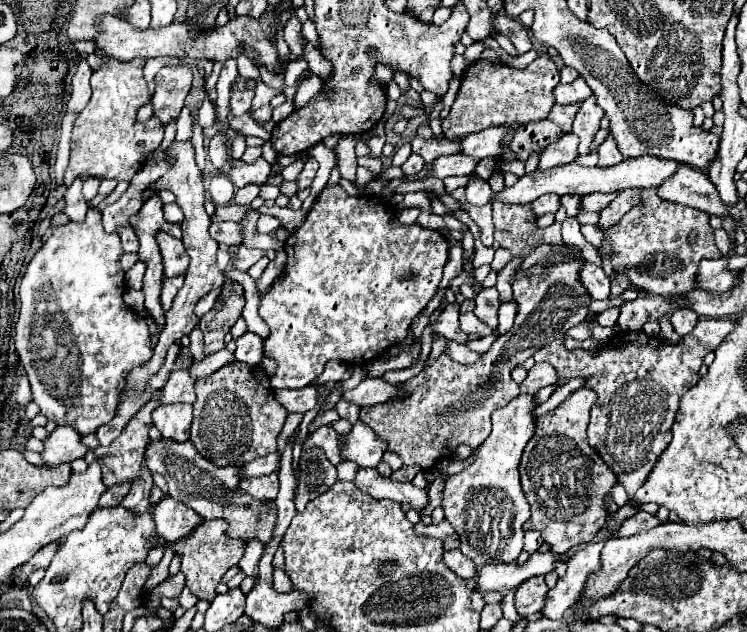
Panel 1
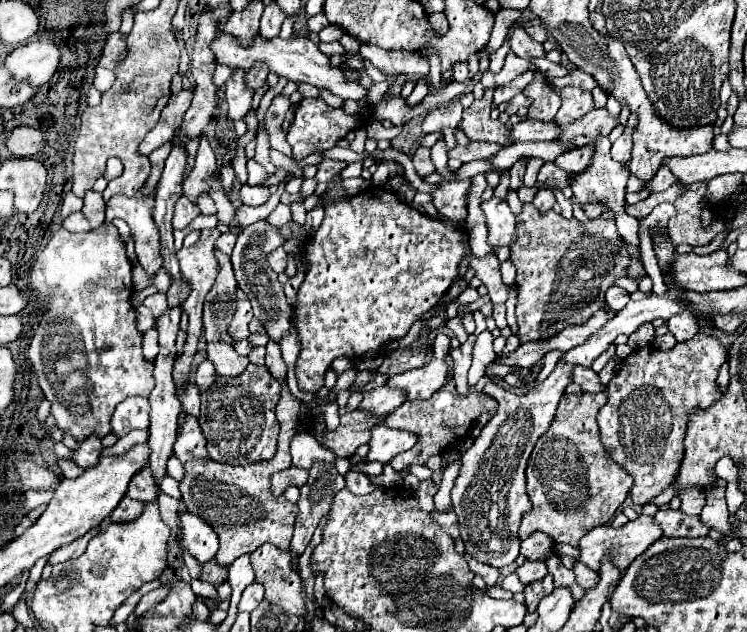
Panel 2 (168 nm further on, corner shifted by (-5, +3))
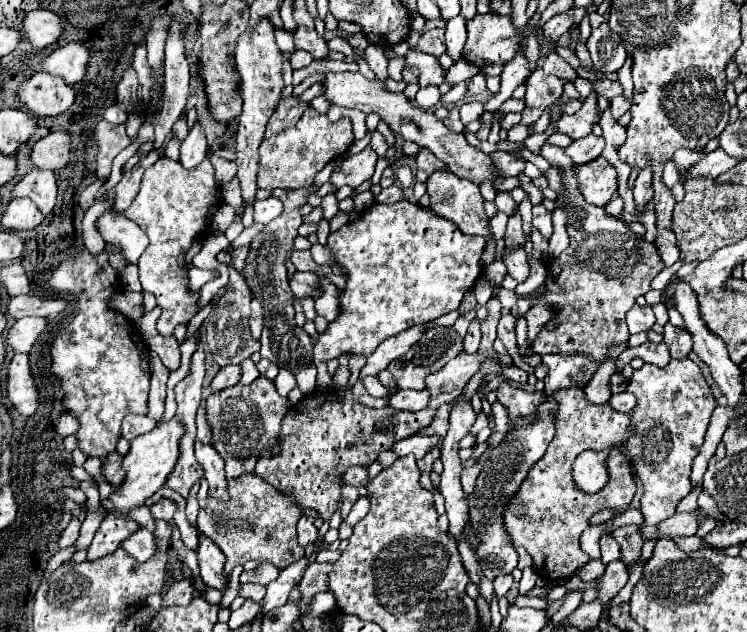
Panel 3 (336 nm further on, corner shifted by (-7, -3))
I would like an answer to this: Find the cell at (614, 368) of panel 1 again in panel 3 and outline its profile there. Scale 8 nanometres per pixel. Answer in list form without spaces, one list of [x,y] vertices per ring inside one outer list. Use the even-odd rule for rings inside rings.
[[[689,357],[671,359],[667,367],[645,363],[631,375],[627,391],[637,397],[637,405],[629,413],[631,437],[627,437],[627,443],[623,443],[621,449],[643,485],[641,513],[645,523],[657,525],[671,517],[675,505],[691,491],[691,463],[703,445],[717,403],[701,367]]]

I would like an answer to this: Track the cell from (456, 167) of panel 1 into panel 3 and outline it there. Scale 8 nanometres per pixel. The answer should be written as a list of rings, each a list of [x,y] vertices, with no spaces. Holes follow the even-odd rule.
[[[589,133],[587,137],[577,139],[569,147],[565,147],[565,155],[571,157],[577,165],[583,165],[583,163],[589,163],[589,161],[597,159],[601,155],[603,147],[605,147],[603,137],[597,137],[593,133]]]

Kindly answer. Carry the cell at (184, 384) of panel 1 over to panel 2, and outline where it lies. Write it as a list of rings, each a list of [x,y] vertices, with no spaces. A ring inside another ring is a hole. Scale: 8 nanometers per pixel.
[[[205,359],[199,367],[197,367],[197,375],[195,375],[195,385],[201,389],[201,391],[207,391],[213,383],[213,379],[217,379],[217,371],[213,367],[213,363],[209,359]]]

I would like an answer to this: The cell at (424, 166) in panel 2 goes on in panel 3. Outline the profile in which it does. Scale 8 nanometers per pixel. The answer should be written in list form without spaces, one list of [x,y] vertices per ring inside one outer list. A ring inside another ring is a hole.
[[[421,149],[421,151],[417,153],[417,159],[415,159],[415,161],[417,161],[417,169],[423,169],[427,175],[443,169],[441,161],[439,161],[433,153],[427,153],[427,149]]]

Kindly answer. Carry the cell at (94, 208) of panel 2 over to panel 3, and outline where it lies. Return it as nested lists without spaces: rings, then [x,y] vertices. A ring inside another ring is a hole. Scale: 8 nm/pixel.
[[[113,207],[97,217],[97,231],[107,243],[121,245],[129,263],[137,263],[143,249],[147,247],[147,235],[143,229],[121,213],[115,213]]]

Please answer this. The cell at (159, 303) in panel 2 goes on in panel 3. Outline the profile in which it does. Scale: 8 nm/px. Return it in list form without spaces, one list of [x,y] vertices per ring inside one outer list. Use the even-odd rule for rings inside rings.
[[[155,335],[151,339],[145,339],[145,345],[149,351],[161,355],[161,359],[169,371],[175,371],[179,367],[181,355],[179,355],[179,343],[177,343],[175,335],[169,335],[169,337]]]

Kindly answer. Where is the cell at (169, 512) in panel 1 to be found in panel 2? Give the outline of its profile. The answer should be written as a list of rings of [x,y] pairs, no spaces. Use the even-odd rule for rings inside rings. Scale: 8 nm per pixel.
[[[183,511],[179,515],[179,521],[183,525],[183,545],[189,549],[189,553],[199,563],[211,561],[219,549],[217,533],[205,521],[201,521],[197,515],[191,515],[189,511]]]

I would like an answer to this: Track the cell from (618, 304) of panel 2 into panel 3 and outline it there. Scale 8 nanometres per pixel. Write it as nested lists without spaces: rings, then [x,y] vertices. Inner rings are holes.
[[[633,305],[627,311],[627,327],[629,333],[641,333],[641,331],[649,331],[655,323],[655,315],[651,311],[649,305],[641,307],[641,305]]]

